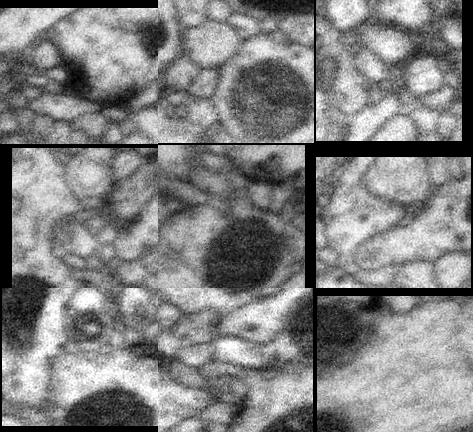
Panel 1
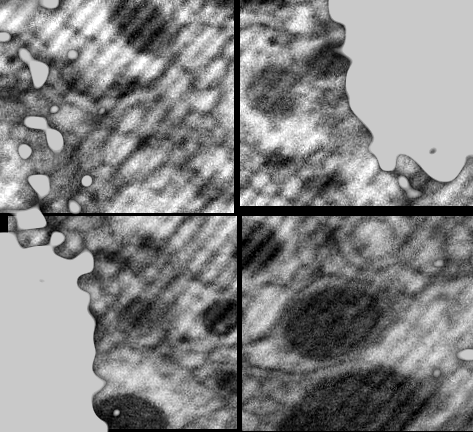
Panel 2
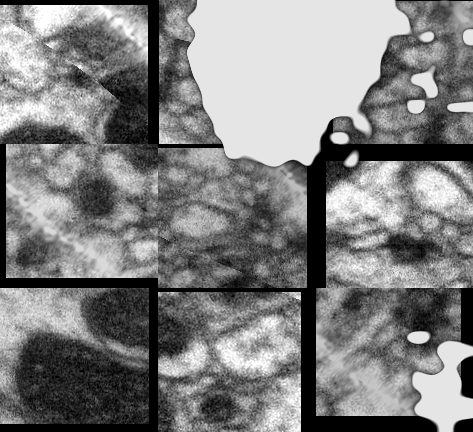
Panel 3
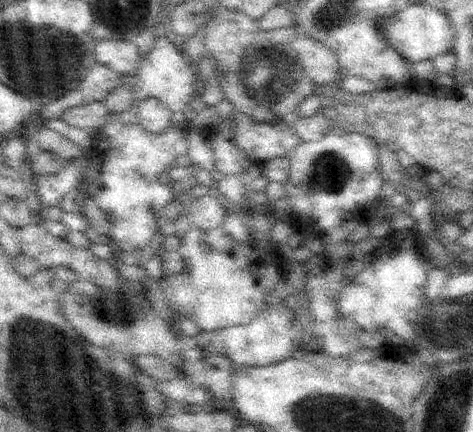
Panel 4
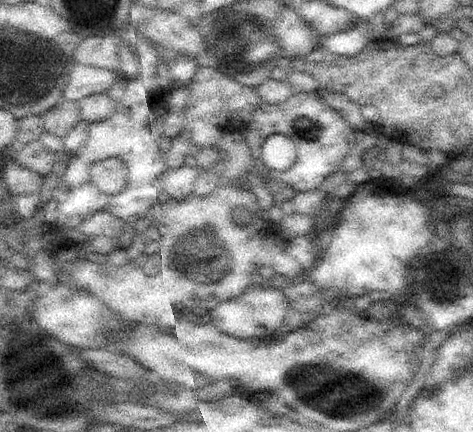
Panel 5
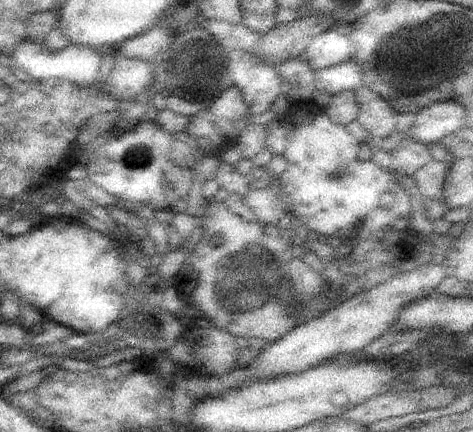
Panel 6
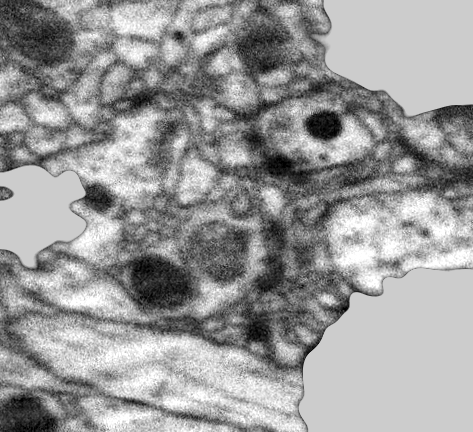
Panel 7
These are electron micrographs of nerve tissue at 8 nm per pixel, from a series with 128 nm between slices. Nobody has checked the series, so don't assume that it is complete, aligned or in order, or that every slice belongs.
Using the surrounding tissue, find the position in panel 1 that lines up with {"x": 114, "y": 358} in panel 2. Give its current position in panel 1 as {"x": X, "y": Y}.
{"x": 107, "y": 354}

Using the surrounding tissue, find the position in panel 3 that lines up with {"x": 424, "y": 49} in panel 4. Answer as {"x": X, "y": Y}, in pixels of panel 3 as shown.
{"x": 414, "y": 196}

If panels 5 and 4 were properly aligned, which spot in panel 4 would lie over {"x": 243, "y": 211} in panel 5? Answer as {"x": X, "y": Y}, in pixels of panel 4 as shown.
{"x": 266, "y": 241}

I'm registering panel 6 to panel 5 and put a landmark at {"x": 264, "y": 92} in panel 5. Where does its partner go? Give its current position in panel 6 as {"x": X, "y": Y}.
{"x": 177, "y": 124}

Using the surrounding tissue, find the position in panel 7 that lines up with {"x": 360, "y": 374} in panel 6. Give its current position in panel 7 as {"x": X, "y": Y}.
{"x": 101, "y": 351}

